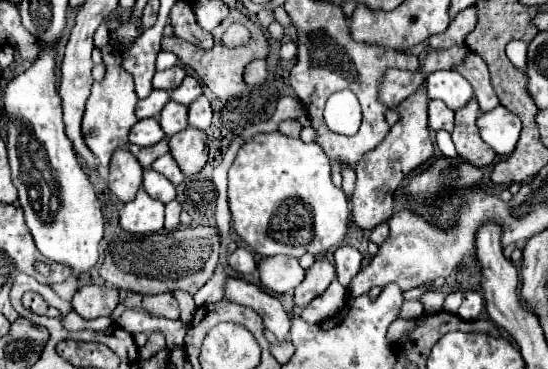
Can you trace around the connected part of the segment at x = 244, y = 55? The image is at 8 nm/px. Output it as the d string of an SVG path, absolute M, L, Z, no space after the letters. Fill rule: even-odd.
M249 20L249 30L253 34L253 40L247 46L243 46L243 48L225 48L221 44L221 38L217 38L215 46L211 50L203 50L203 48L197 48L197 46L193 46L189 42L183 42L177 36L163 36L161 50L169 50L175 56L179 56L179 60L185 66L193 68L197 72L197 76L209 86L209 90L217 98L235 98L235 96L241 96L245 92L245 88L247 88L245 82L243 82L243 72L245 72L247 64L253 62L253 60L257 60L257 58L265 60L267 54L269 54L269 40L267 40L265 32L257 24L253 24L251 20Z

